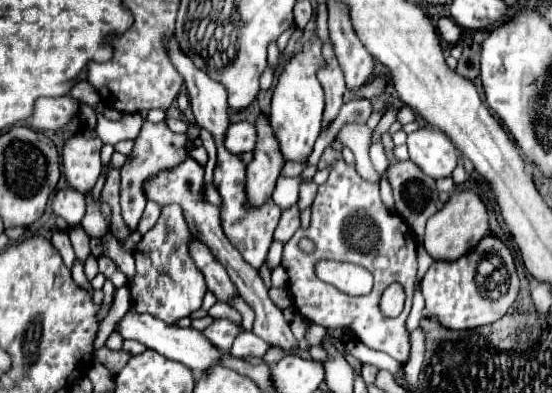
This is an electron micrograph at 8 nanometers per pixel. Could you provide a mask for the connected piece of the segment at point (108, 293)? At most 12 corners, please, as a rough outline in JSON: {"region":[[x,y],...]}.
{"region":[[104,283],[104,299],[98,316],[99,322],[107,316],[114,300],[115,286]]}

